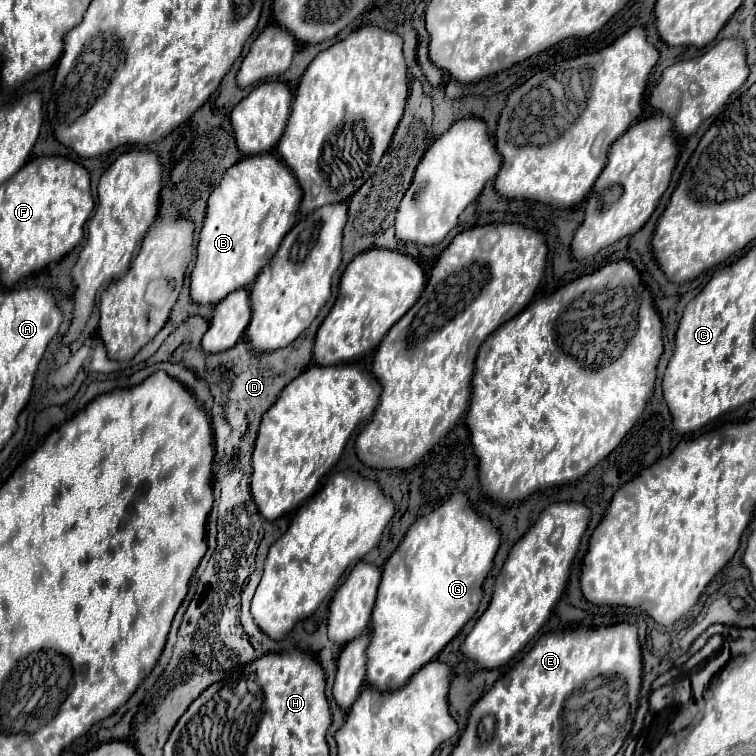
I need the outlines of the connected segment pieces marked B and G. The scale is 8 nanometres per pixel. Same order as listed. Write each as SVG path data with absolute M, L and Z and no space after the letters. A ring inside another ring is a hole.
M256 154L246 156L236 166L228 168L218 188L210 194L204 226L200 230L200 242L196 252L196 264L190 276L190 296L198 304L218 304L228 294L238 288L248 288L256 280L264 264L274 256L282 238L290 232L296 222L302 190L296 182L292 170L274 154Z
M456 494L440 508L426 516L420 516L404 540L384 566L382 582L378 588L376 606L372 612L372 642L368 646L368 672L366 680L374 688L388 692L398 690L420 670L434 660L444 646L464 628L464 624L476 614L482 600L482 584L494 564L494 554L500 546L498 528L476 512L466 494Z

